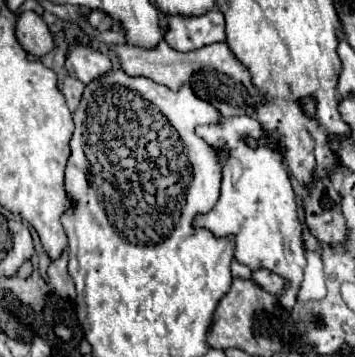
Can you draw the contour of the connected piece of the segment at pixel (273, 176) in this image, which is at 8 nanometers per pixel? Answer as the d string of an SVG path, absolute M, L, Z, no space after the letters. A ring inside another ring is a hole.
M236 115L236 117L224 117L220 123L214 125L202 125L196 127L196 135L202 137L210 147L216 149L218 161L222 167L222 187L218 203L212 211L200 213L194 219L194 227L208 229L214 237L232 237L234 239L234 259L242 265L262 265L268 271L274 271L282 275L284 279L290 279L290 291L286 295L280 295L280 305L286 309L292 309L296 303L296 293L302 283L302 271L306 267L306 255L304 255L304 239L302 239L302 225L298 219L296 209L296 195L290 185L290 173L284 163L284 147L280 141L266 135L262 123L252 115ZM244 137L252 137L256 141L256 147L250 147Z

